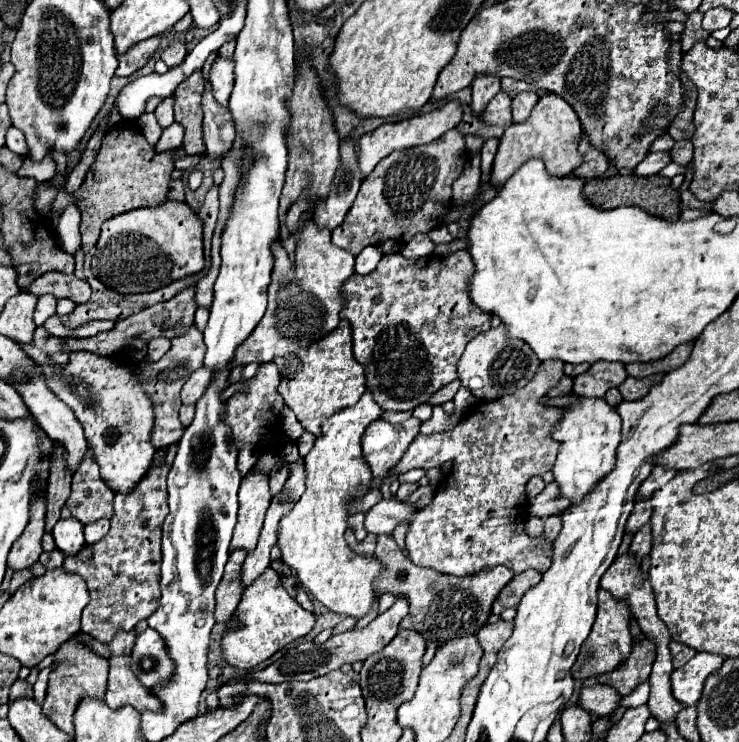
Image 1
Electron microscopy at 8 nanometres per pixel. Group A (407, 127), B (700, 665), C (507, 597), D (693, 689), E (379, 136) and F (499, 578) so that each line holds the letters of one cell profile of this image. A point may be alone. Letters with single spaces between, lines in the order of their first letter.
A E
B D
C
F

